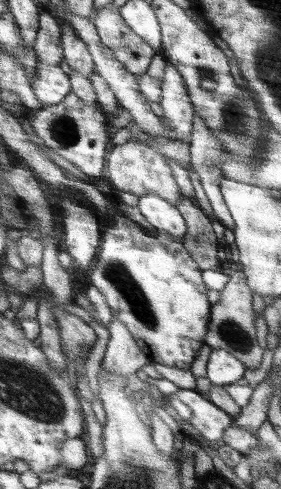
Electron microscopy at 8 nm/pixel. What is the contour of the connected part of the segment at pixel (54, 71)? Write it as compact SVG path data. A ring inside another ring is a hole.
M40 62L38 75L34 77L35 95L43 105L63 104L74 93L70 74L65 73L59 65L47 65Z

